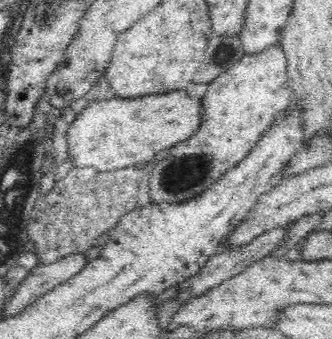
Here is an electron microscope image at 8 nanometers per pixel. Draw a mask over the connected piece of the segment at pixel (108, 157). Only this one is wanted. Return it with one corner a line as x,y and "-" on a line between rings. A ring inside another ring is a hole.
185,90
139,98
99,100
89,105
69,125
65,136
68,156
75,168
92,168
97,172
112,172
135,164
148,163
158,152
173,148
197,132
203,120
202,99
193,100

